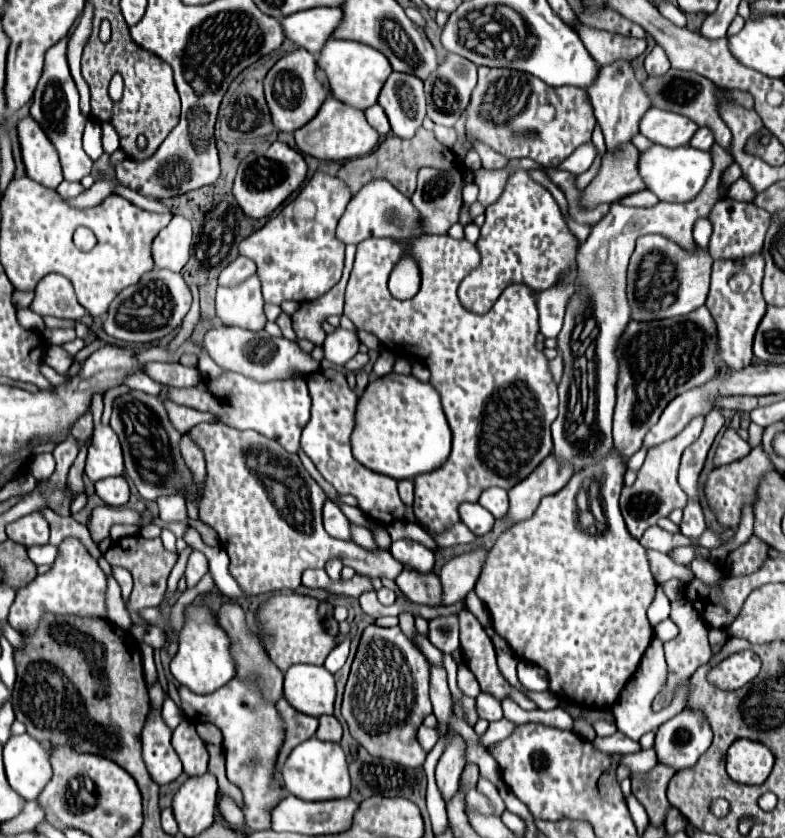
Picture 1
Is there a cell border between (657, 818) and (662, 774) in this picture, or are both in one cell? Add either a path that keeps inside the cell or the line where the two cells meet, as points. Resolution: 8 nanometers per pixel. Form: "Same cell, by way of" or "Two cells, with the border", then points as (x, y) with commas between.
Same cell, by way of (657, 788)

